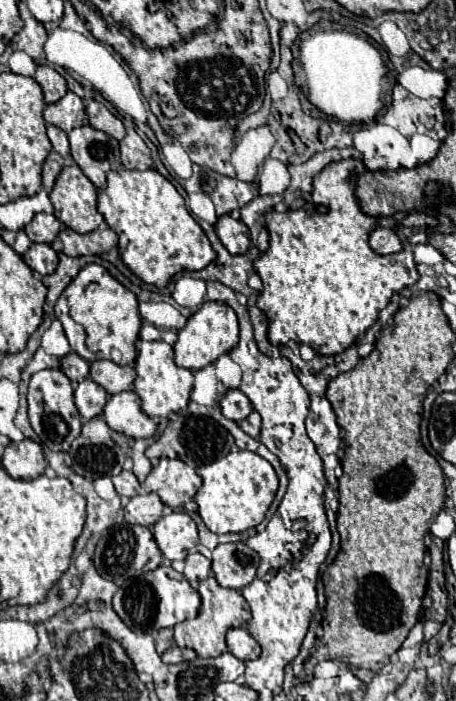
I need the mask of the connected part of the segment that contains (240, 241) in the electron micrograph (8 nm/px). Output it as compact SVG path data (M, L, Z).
M229 214L219 216L219 220L215 224L215 232L217 232L221 244L231 254L247 254L247 250L251 246L251 238L249 238L249 228L241 220L231 218Z

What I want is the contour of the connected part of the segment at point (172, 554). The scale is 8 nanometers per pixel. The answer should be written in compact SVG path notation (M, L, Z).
M171 512L171 514L163 516L153 526L153 536L155 536L155 542L157 542L157 546L159 546L159 550L163 555L163 561L160 566L171 566L173 568L173 565L177 563L182 567L182 570L177 572L183 574L185 567L183 558L197 546L197 526L195 526L195 522L185 512Z

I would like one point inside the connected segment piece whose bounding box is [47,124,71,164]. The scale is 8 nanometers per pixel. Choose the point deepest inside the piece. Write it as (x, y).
(59, 140)

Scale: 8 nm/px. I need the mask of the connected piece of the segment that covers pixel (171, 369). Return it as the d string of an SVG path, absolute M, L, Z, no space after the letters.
M137 340L137 360L135 360L135 372L137 378L133 382L133 390L141 398L141 410L155 418L155 416L169 416L171 412L179 412L187 408L189 394L193 388L193 372L187 368L179 368L173 362L173 346L169 346L163 340L157 342L145 342Z

